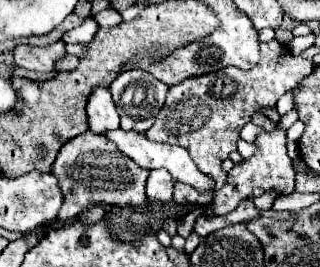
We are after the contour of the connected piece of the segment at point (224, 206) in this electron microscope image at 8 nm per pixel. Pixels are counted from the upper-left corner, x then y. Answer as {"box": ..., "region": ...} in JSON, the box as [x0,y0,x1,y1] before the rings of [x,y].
{"box":[212,126,296,214],"region":[[[276,126],[276,130],[272,134],[262,132],[256,138],[256,146],[258,146],[258,152],[252,158],[242,160],[242,164],[234,166],[228,172],[226,186],[222,190],[214,192],[214,206],[212,206],[214,214],[232,212],[244,198],[248,198],[252,194],[254,188],[262,188],[264,192],[274,190],[280,196],[290,196],[294,192],[294,176],[296,176],[296,172],[292,168],[292,160],[286,154],[286,132],[280,130],[278,126]]]}

